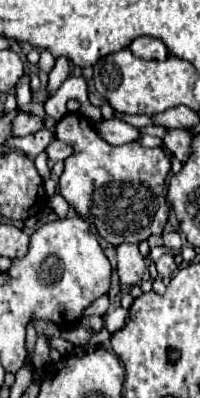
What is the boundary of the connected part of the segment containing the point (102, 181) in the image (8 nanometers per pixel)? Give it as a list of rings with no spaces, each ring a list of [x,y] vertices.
[[[67,112],[57,122],[55,138],[73,148],[59,176],[59,192],[77,214],[93,214],[93,224],[103,240],[117,248],[123,242],[139,244],[151,234],[163,232],[169,216],[165,180],[171,162],[161,148],[145,148],[137,142],[111,146],[99,138],[95,124],[79,112]]]

